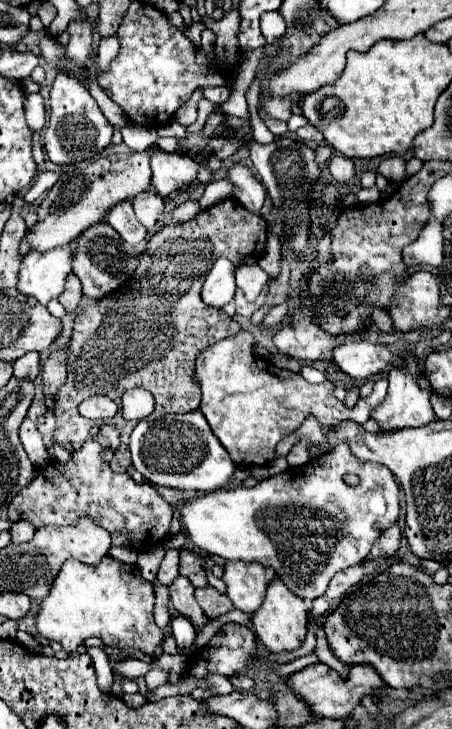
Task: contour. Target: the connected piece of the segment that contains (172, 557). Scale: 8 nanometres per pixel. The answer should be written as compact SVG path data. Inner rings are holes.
M168 550L168 554L164 556L160 568L158 568L158 582L162 582L164 586L170 586L172 580L178 576L178 550Z

